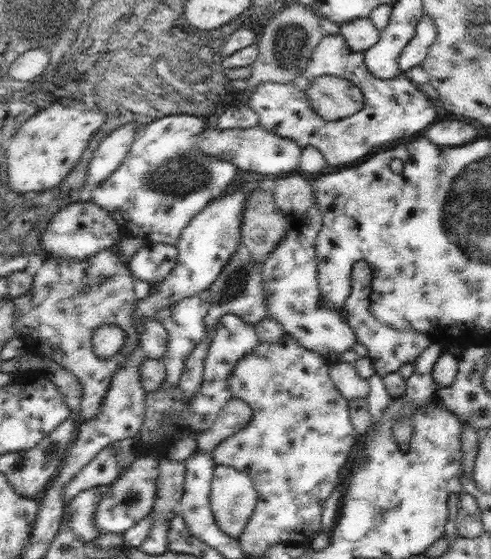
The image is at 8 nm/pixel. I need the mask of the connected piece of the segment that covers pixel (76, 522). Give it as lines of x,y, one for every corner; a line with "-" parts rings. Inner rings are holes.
99,485
79,491
67,505
70,510
69,526
73,529
73,534
84,540
91,542
100,535
100,530
95,524
95,511
100,500
104,499
108,491
108,485

